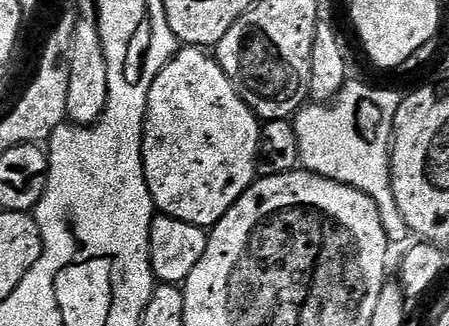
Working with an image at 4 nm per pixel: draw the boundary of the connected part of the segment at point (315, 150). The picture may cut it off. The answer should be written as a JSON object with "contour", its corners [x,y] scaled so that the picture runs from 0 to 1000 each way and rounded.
{"contour":[[[777,242],[753,279],[753,291],[728,316],[686,316],[657,350],[659,426],[668,454],[668,506],[688,531],[731,543],[764,567],[813,592],[826,610],[851,672],[866,742],[911,736],[913,718],[873,595],[873,497],[869,448],[873,442],[873,380],[895,307],[893,288],[873,273],[835,273],[829,261],[808,261],[802,248]]]}

